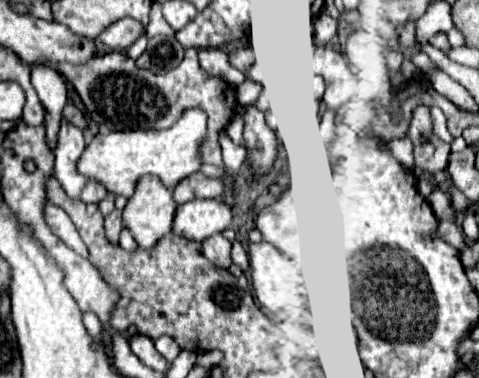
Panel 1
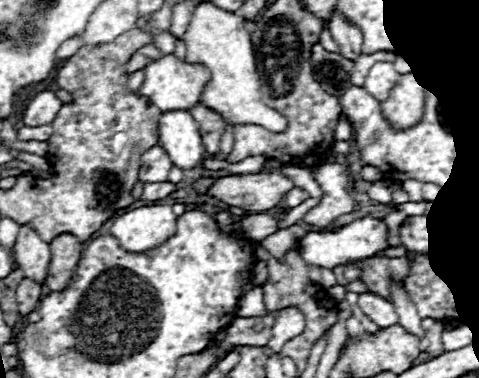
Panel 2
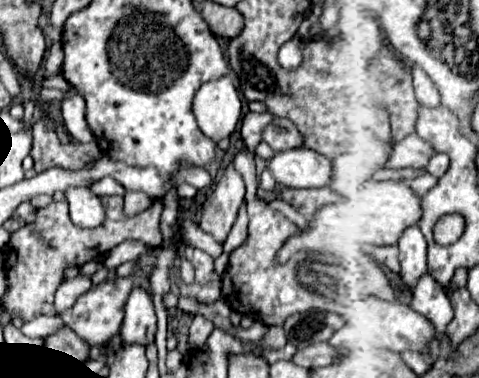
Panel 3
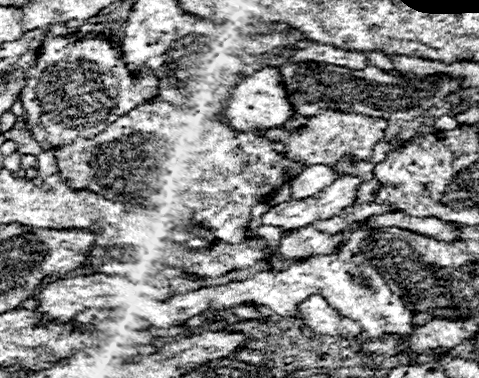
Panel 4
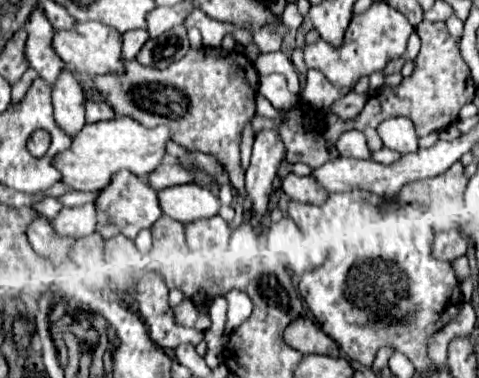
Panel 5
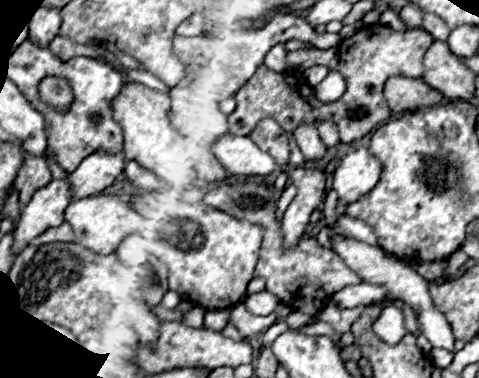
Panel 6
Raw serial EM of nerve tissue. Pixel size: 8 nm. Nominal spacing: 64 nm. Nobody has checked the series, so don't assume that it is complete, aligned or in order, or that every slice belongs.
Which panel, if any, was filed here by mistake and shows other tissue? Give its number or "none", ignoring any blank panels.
4

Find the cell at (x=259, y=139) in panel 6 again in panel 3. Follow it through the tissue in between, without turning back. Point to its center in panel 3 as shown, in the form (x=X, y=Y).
(x=281, y=134)

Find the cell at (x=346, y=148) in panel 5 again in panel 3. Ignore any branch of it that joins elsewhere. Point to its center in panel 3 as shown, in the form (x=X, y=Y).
(x=135, y=201)

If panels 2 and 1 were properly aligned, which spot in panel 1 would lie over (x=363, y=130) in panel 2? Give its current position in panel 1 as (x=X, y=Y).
(x=216, y=38)

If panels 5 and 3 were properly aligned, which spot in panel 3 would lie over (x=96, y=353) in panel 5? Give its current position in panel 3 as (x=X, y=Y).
(x=436, y=14)

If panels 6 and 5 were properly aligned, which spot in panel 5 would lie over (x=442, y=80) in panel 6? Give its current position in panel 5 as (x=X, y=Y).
(x=328, y=366)

